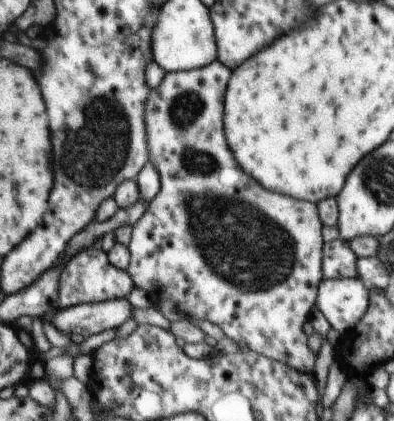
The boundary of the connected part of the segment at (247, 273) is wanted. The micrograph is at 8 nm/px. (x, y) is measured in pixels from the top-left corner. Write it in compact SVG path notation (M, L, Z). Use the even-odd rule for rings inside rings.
M218 60L211 63L209 66L198 68L197 70L184 70L179 72L167 72L163 82L153 89L153 99L149 99L149 139L153 139L153 160L152 163L157 167L158 173L160 174L160 191L157 196L148 203L148 209L145 214L141 217L137 224L132 226L132 235L129 244L126 246L130 254L130 263L128 264L126 272L135 281L137 288L146 291L148 296L151 298L153 304L159 303L161 300L170 300L181 313L189 315L196 320L206 320L210 323L216 324L228 338L235 341L240 347L246 347L253 352L259 353L259 355L267 356L270 359L289 364L296 368L296 371L305 371L313 373L315 362L318 358L318 353L314 353L309 346L309 337L311 335L305 335L303 325L310 323L313 319L313 311L317 311L317 299L320 295L320 287L326 281L324 279L324 240L322 239L323 221L320 219L318 204L306 201L294 199L292 196L282 195L279 192L273 192L267 188L259 185L259 182L253 177L249 176L247 172L243 172L240 169L237 161L234 159L232 152L228 149L224 135L224 96L226 93L227 85L231 82L232 69L228 68L225 64L221 64Z

